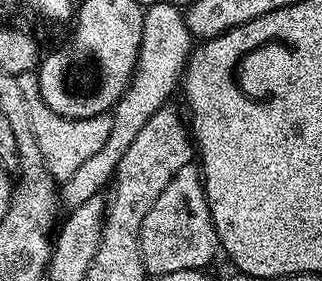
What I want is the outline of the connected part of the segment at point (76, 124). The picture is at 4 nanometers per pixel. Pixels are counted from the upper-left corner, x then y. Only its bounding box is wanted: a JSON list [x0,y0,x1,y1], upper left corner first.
[18,71,112,181]

